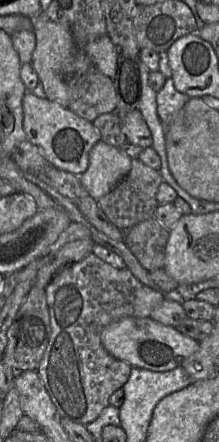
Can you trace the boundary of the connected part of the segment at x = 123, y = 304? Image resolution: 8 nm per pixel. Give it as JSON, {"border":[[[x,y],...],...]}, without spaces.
{"border":[[[92,253],[66,266],[44,291],[51,336],[36,371],[59,414],[86,426],[110,405],[111,394],[128,381],[132,368],[103,347],[102,330],[124,317],[150,317],[164,294],[142,284],[127,268],[117,269]]]}

